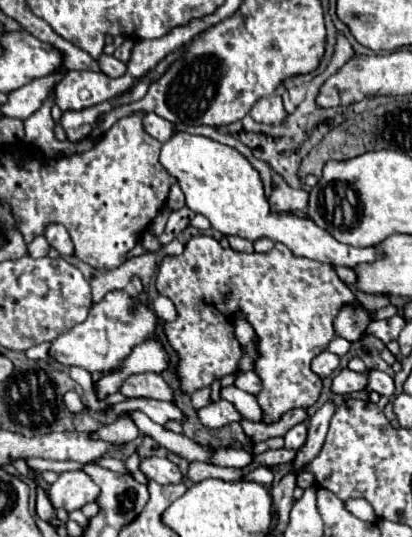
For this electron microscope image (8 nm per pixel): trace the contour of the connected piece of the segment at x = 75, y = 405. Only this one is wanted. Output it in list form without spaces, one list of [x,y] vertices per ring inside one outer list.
[[[65,392],[63,402],[65,402],[65,408],[67,408],[69,412],[73,412],[73,414],[79,414],[79,412],[83,412],[83,410],[87,408],[87,406],[81,402],[79,394],[75,394],[75,392]]]

